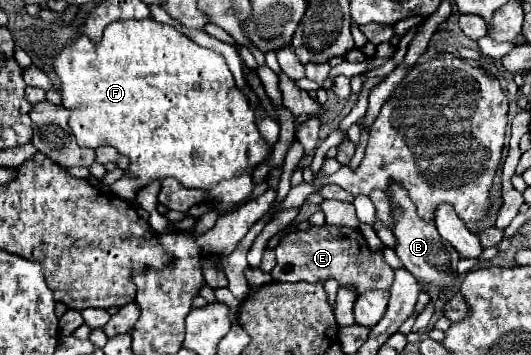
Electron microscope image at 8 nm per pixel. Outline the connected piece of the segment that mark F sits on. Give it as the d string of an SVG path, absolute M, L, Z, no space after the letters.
M128 19L128 21L114 21L108 25L108 29L104 29L104 37L100 43L90 43L88 37L76 37L74 43L66 45L58 55L56 55L56 61L54 61L54 69L56 69L56 75L60 77L62 81L62 105L66 109L72 111L70 115L70 129L76 137L76 141L80 143L80 147L100 147L100 145L110 145L114 149L118 149L120 155L126 155L130 159L130 165L128 169L124 171L120 183L116 181L110 191L128 201L128 203L134 203L136 199L136 193L146 187L148 183L156 181L156 179L166 179L166 177L174 177L176 181L180 181L184 187L188 189L202 189L206 193L206 199L212 203L214 209L222 211L222 213L230 213L230 211L236 211L240 205L246 203L246 199L250 199L252 195L252 187L254 187L254 181L252 181L252 173L254 169L264 163L272 151L272 147L266 143L266 139L260 135L258 127L256 127L256 121L254 121L254 111L250 109L248 105L248 99L244 97L244 93L236 87L234 83L234 77L226 65L226 59L212 51L212 49L206 49L206 47L200 47L196 45L192 39L188 39L186 35L178 33L174 27L170 25L164 25L164 23L158 23L154 19Z

